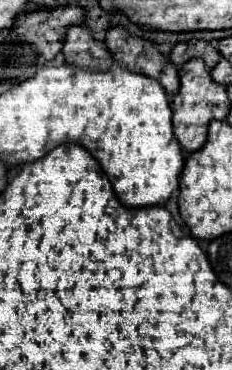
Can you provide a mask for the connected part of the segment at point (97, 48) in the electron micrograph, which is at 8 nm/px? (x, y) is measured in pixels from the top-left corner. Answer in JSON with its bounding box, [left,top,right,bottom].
[63,25,113,71]

